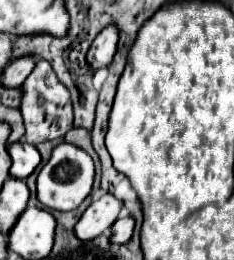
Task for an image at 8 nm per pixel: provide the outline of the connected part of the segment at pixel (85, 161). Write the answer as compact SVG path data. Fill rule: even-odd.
M61 142L59 146L53 148L51 160L47 162L47 166L41 168L37 176L37 198L49 210L63 210L63 212L75 210L91 194L93 178L95 178L93 158L83 148L69 142Z

